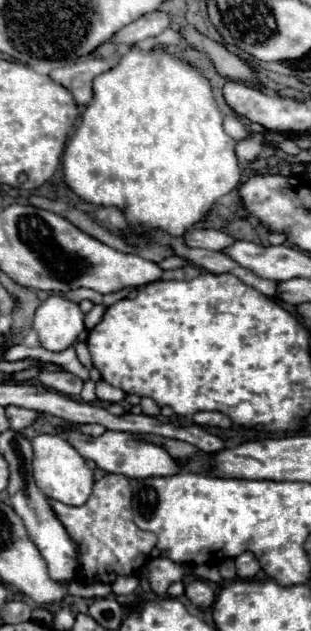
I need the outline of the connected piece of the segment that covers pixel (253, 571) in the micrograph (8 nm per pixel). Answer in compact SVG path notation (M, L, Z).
M243 553L235 559L237 563L237 577L239 579L253 579L257 575L257 571L261 569L259 567L259 561L255 559L253 553Z

